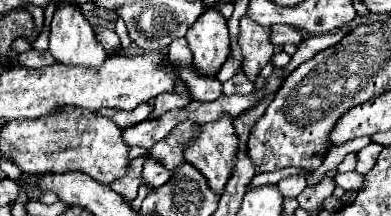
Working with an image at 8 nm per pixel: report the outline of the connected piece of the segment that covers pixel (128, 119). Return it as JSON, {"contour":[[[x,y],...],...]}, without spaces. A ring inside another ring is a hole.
{"contour":[[[139,104],[135,110],[129,110],[129,112],[125,112],[125,110],[117,110],[117,108],[113,108],[113,110],[109,110],[109,108],[101,108],[101,112],[97,112],[99,116],[107,116],[107,118],[113,118],[113,122],[119,126],[119,128],[129,128],[129,126],[133,126],[133,124],[137,124],[137,122],[143,122],[147,116],[149,116],[149,112],[151,112],[151,104]]]}

